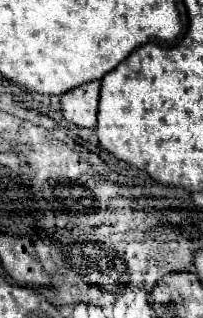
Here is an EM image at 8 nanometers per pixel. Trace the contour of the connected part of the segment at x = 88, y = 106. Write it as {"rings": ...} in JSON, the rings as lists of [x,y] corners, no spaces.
{"rings":[[[90,81],[62,95],[62,113],[68,123],[78,127],[96,127],[96,109],[98,109],[100,83]]]}

